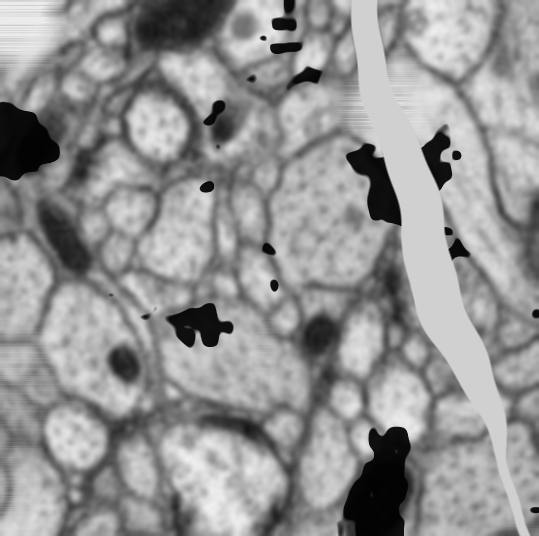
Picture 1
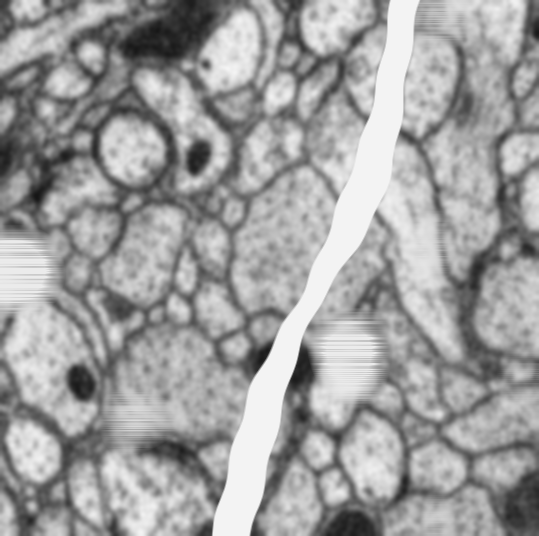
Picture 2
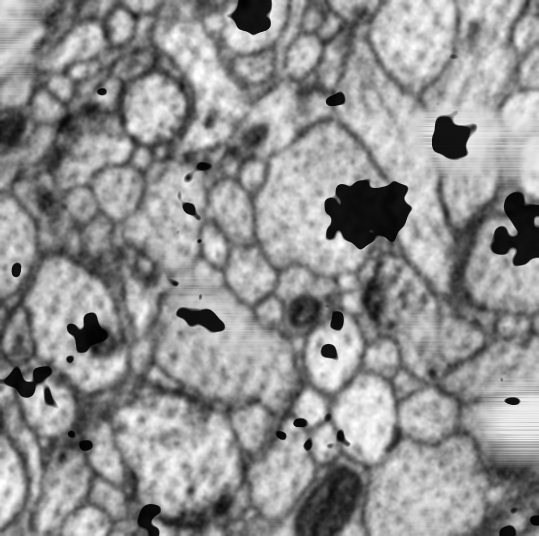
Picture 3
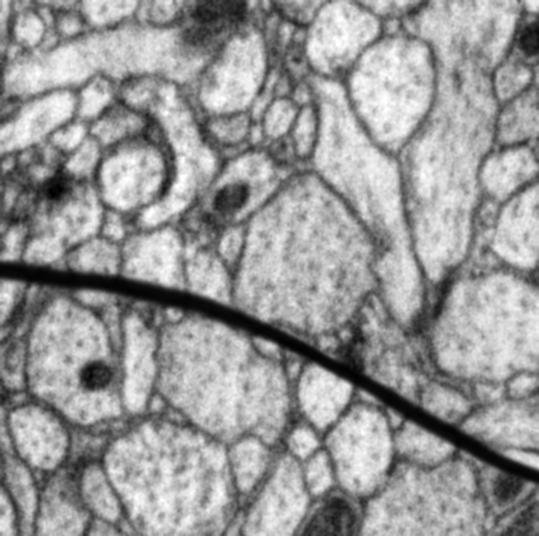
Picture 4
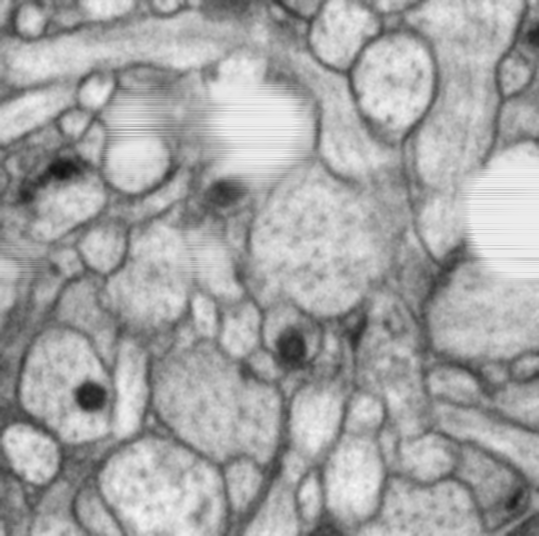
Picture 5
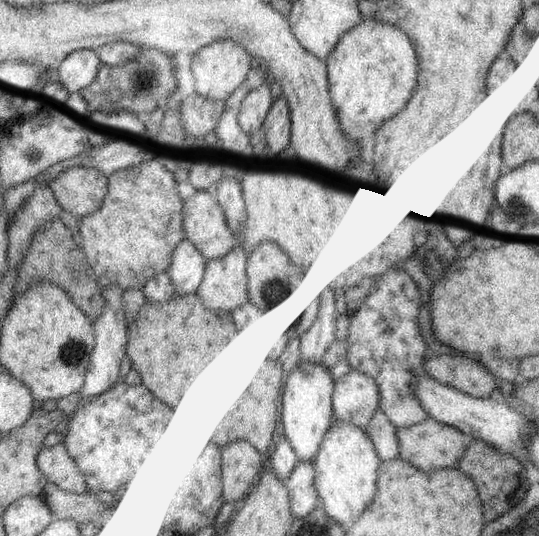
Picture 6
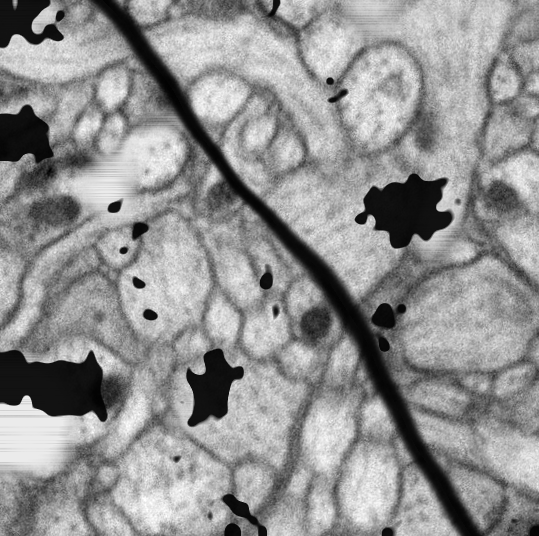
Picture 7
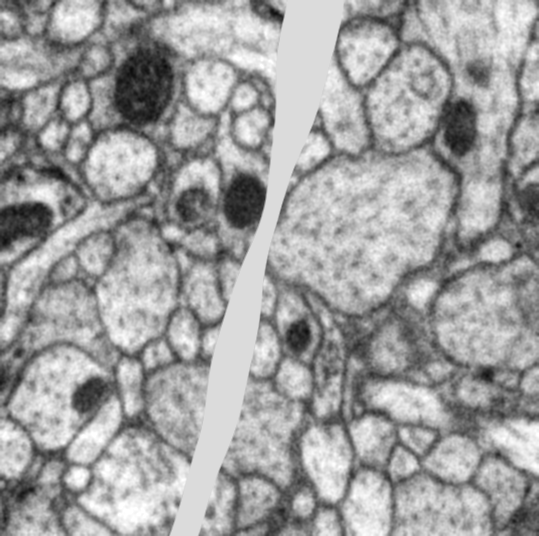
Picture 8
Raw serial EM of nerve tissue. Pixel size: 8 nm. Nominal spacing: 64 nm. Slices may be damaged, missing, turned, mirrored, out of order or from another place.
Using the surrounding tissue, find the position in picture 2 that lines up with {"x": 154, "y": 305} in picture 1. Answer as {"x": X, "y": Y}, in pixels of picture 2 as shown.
{"x": 112, "y": 322}

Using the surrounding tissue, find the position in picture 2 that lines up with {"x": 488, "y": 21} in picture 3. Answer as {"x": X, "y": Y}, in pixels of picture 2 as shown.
{"x": 485, "y": 68}

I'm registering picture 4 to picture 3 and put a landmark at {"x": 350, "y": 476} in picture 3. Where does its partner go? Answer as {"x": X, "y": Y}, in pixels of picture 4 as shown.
{"x": 347, "y": 501}

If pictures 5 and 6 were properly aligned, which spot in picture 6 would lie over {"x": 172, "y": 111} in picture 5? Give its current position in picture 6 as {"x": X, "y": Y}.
{"x": 155, "y": 94}

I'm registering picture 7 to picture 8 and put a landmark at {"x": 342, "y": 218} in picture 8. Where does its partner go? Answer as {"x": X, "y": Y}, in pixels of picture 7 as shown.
{"x": 319, "y": 228}

